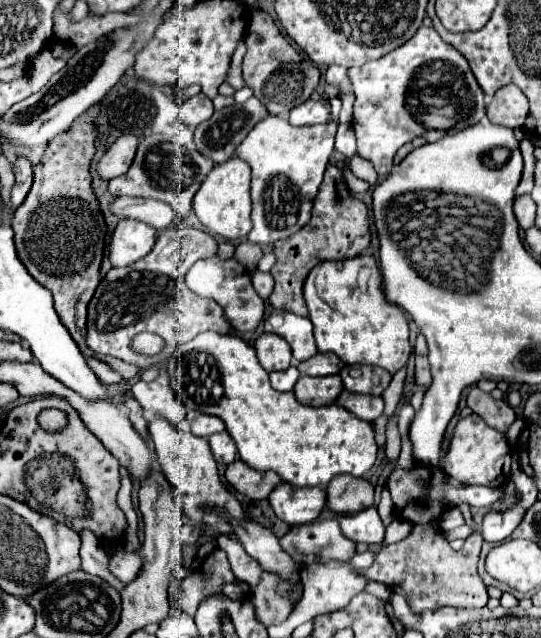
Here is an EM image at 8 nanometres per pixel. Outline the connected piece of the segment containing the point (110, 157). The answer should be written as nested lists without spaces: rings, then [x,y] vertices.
[[[121,135],[109,149],[107,153],[103,155],[103,159],[99,161],[97,165],[97,171],[99,175],[109,181],[113,177],[119,177],[119,175],[125,175],[125,171],[131,167],[133,163],[133,157],[137,153],[137,147],[139,147],[139,137],[137,135]]]

